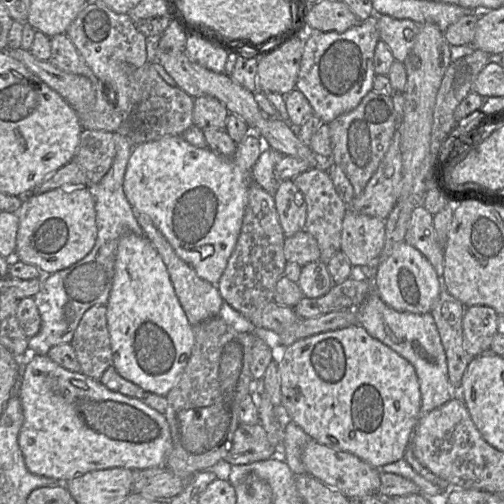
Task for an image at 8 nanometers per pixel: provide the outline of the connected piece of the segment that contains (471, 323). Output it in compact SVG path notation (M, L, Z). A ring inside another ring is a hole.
M489 306L467 307L462 319L464 348L476 357L490 352L490 345L497 331L498 314Z

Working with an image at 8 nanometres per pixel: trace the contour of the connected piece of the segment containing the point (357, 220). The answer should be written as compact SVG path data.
M348 207L342 221L340 251L352 267L379 264L385 242L385 220L360 214Z

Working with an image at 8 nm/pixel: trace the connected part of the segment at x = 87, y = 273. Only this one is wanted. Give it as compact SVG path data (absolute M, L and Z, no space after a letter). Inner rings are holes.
M123 131L113 132L116 155L112 166L101 181L94 187L97 237L88 255L72 266L44 275L39 292L33 296L41 318L40 331L28 340L28 348L21 357L21 367L33 355L46 355L56 345L70 344L83 314L92 306L106 305L112 289L115 260L119 240L124 234L146 237L136 219L136 212L123 189L124 175L133 144ZM70 306L73 317L66 317L65 307Z

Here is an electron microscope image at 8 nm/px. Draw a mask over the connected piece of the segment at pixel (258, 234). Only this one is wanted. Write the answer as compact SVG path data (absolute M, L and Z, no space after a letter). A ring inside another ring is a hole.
M252 180L248 187L248 203L240 235L217 283L224 302L249 321L254 315L261 314L267 304L274 302L276 284L284 276L287 263L284 254L285 239L274 196Z

